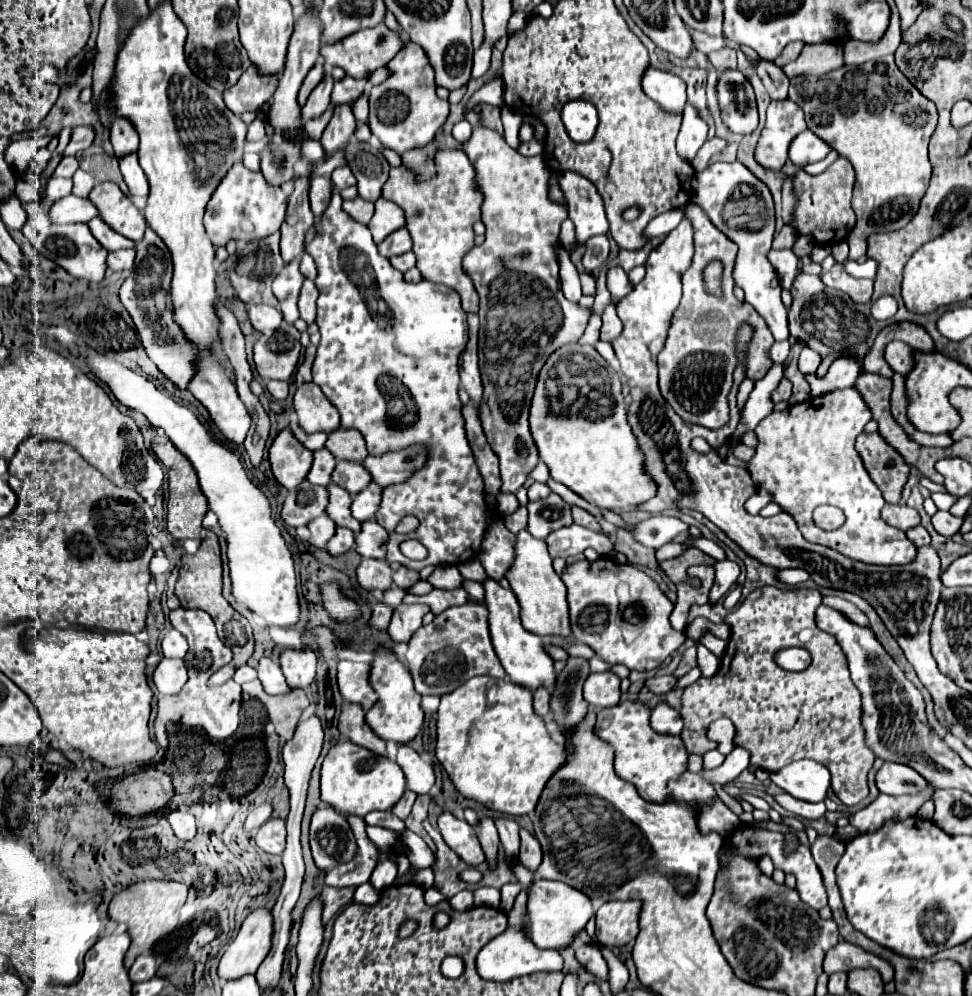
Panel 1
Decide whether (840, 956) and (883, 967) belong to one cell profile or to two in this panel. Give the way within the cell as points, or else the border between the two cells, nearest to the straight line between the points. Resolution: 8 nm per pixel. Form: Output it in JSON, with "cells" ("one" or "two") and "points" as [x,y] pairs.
{"cells":"one","points":[[860,958]]}

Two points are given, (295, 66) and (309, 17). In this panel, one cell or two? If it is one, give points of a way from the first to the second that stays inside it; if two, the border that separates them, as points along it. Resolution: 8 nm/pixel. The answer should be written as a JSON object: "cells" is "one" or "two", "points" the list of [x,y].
{"cells":"one","points":[[295,56]]}

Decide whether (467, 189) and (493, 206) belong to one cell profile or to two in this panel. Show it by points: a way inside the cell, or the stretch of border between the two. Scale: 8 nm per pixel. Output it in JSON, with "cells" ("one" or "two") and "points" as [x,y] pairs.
{"cells":"two","points":[[439,149],[462,149],[468,155],[470,162],[472,162],[473,167],[476,169],[477,183],[480,185],[481,191],[483,192],[481,220]]}

